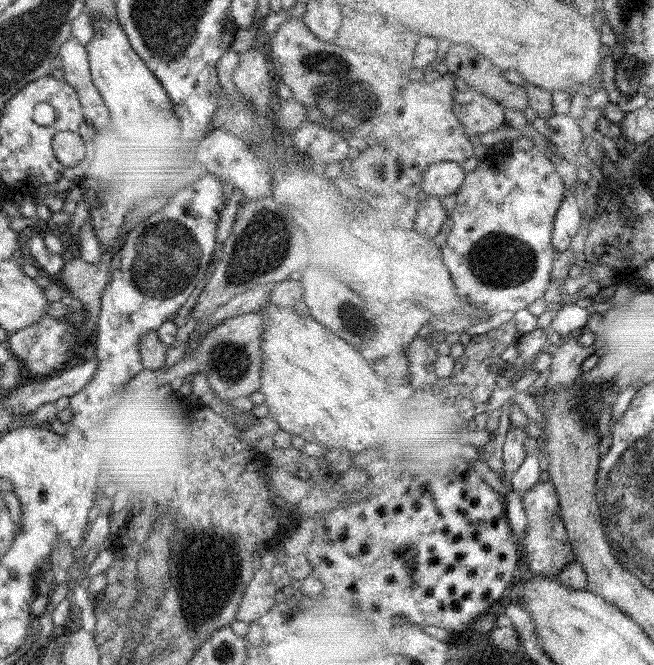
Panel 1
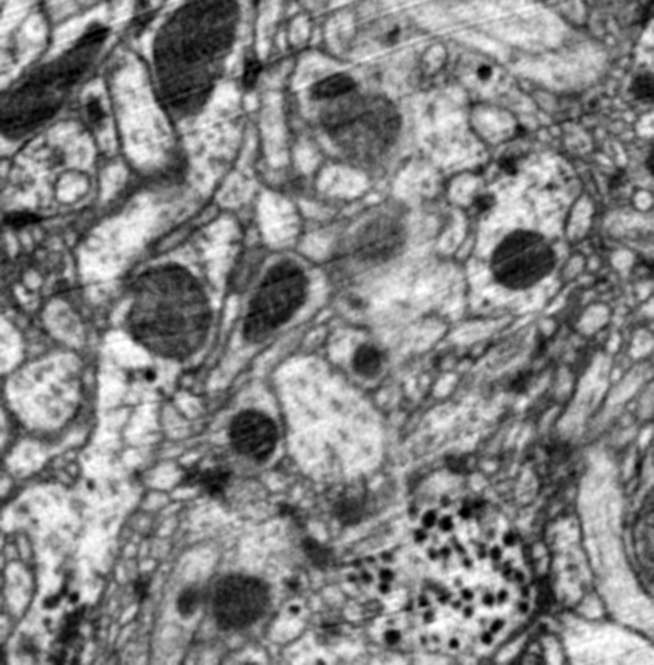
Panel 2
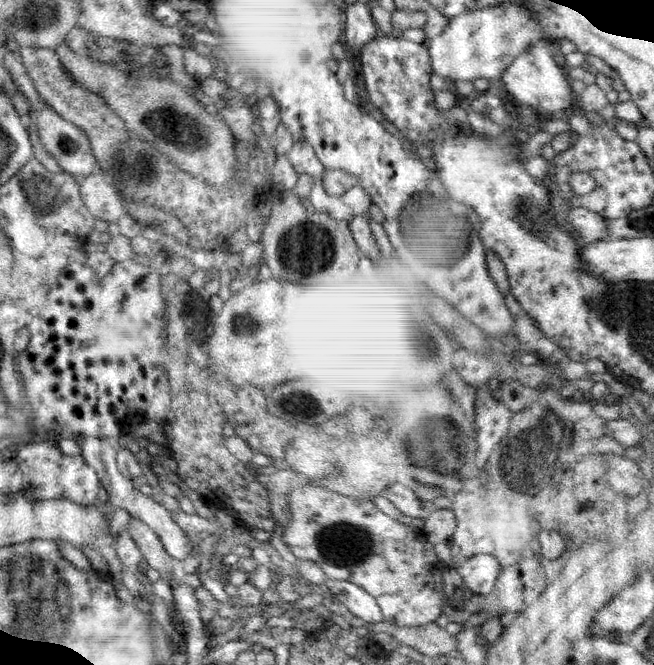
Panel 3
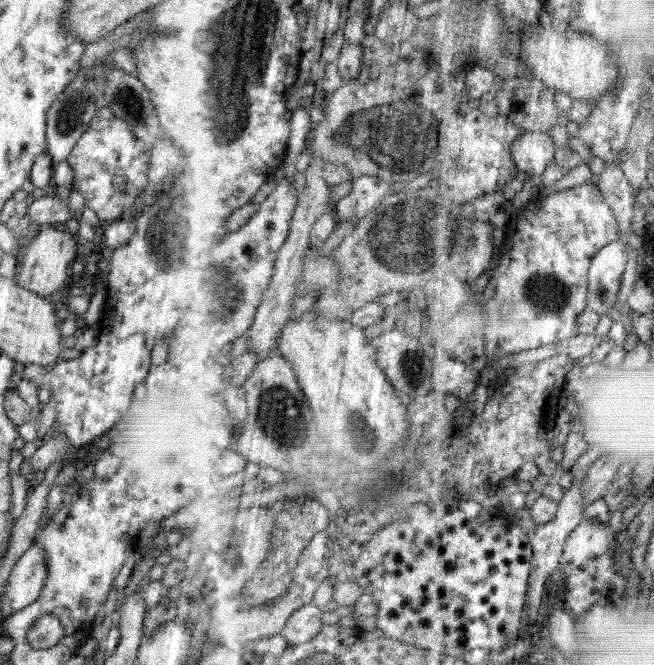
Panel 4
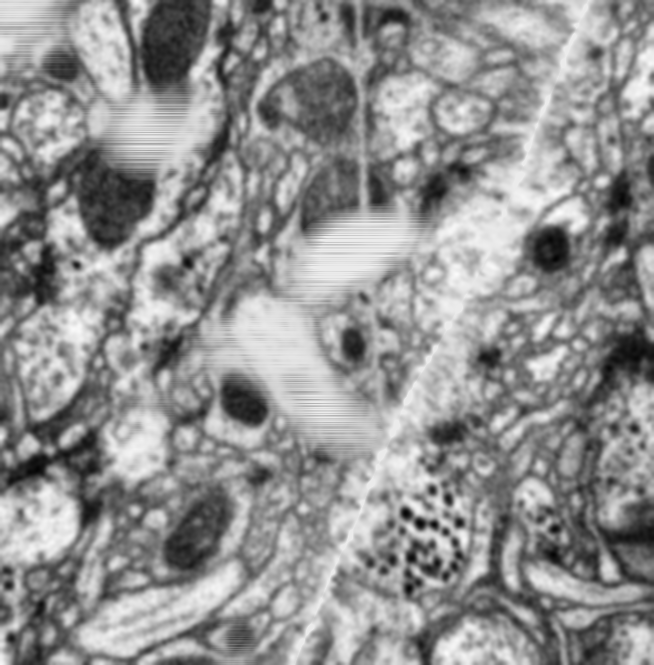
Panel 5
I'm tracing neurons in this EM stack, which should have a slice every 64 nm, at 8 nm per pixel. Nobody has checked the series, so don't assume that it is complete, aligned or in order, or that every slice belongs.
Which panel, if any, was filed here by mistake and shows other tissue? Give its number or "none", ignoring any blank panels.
none

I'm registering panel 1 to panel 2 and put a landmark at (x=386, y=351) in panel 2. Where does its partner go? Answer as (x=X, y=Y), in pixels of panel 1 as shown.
(x=378, y=321)

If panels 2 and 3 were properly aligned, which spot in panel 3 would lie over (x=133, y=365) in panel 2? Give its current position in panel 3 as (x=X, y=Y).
(x=395, y=171)

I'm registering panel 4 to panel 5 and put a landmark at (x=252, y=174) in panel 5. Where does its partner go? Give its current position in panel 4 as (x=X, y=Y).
(x=310, y=193)

